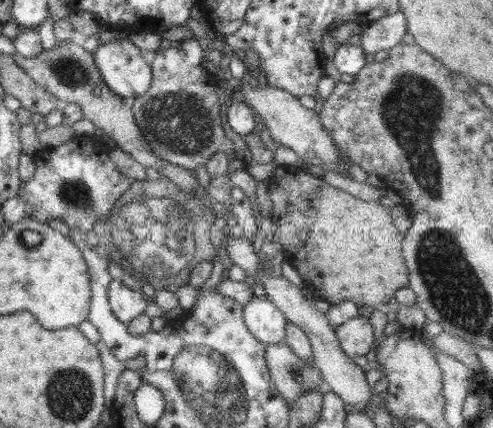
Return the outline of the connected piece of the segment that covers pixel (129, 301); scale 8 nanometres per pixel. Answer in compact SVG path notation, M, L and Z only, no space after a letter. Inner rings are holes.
M114 279L109 283L108 299L116 319L126 324L144 314L146 305L150 302L143 292L134 291Z

